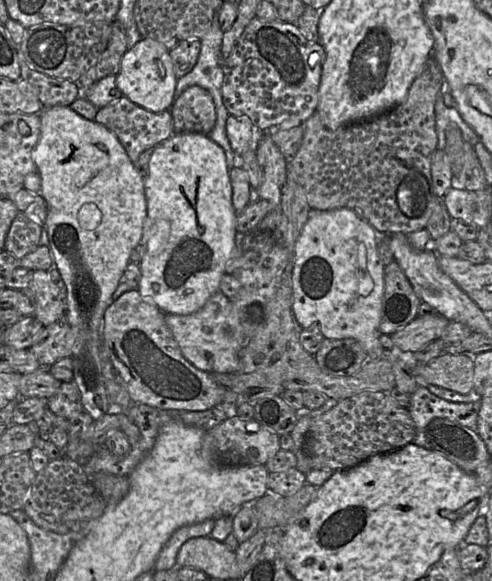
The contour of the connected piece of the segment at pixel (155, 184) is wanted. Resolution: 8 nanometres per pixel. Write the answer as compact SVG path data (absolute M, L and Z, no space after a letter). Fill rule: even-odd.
M196 132L174 133L170 138L160 143L153 149L149 161L149 168L144 178L144 189L147 202L147 217L143 224L141 245L141 259L139 262L141 278L138 291L143 297L150 297L158 308L164 313L187 315L202 308L208 299L217 291L222 275L225 273L227 264L236 258L235 235L236 211L232 204L232 186L230 181L230 170L226 163L225 152L216 142L206 134Z

